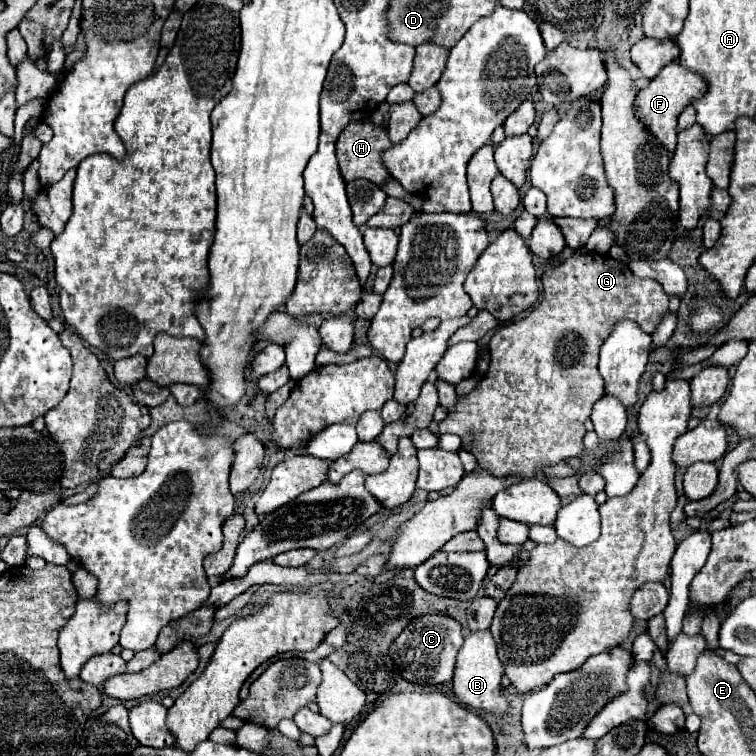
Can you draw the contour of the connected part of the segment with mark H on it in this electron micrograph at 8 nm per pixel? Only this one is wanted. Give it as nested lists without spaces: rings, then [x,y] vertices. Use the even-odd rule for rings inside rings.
[[[352,122],[348,124],[338,142],[336,142],[336,154],[340,162],[340,172],[346,182],[356,180],[356,178],[366,178],[378,186],[386,184],[390,178],[390,172],[386,172],[386,166],[382,164],[382,154],[392,148],[392,142],[388,138],[388,132],[384,126],[376,126],[372,122]]]

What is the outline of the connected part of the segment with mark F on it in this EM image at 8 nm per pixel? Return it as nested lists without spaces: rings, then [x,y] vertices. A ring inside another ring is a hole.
[[[674,60],[672,64],[664,66],[660,70],[660,74],[656,78],[652,78],[650,84],[644,90],[638,92],[638,96],[636,96],[636,112],[638,112],[640,120],[644,120],[648,130],[672,152],[676,148],[676,136],[678,136],[676,120],[678,120],[680,112],[688,104],[692,104],[696,98],[704,96],[706,90],[708,90],[708,84],[700,74],[680,66],[680,62]]]

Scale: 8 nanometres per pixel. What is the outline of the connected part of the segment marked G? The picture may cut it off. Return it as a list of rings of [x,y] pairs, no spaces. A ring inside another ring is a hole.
[[[574,252],[574,256],[570,256],[566,262],[562,262],[560,266],[556,268],[550,268],[542,274],[542,286],[544,286],[544,294],[542,294],[542,302],[538,306],[534,306],[530,310],[530,314],[518,322],[510,322],[510,324],[504,324],[500,326],[490,344],[488,344],[488,350],[490,350],[490,368],[488,372],[484,374],[482,382],[478,384],[478,388],[474,388],[468,396],[460,398],[458,404],[456,404],[456,410],[452,414],[446,416],[446,420],[442,420],[438,424],[439,434],[458,434],[464,442],[468,442],[468,450],[470,452],[476,452],[476,458],[478,458],[478,466],[482,470],[486,470],[488,474],[496,476],[496,478],[508,478],[508,476],[522,476],[522,478],[532,478],[536,476],[538,472],[542,472],[544,468],[548,466],[554,466],[558,462],[562,462],[564,458],[570,458],[570,456],[578,456],[582,450],[584,450],[584,444],[582,444],[582,438],[586,434],[586,428],[584,428],[584,422],[590,418],[592,414],[592,406],[596,400],[600,400],[604,394],[606,394],[606,384],[604,384],[604,378],[600,376],[598,372],[598,350],[602,346],[602,342],[606,340],[606,336],[610,334],[612,330],[612,324],[620,318],[630,318],[634,322],[640,324],[640,328],[648,334],[654,332],[656,324],[660,322],[660,316],[666,312],[668,308],[668,294],[664,292],[664,288],[660,288],[660,284],[656,280],[648,280],[648,278],[636,278],[626,264],[610,258],[608,254],[596,254],[596,252],[590,252],[590,254],[578,254]]]

